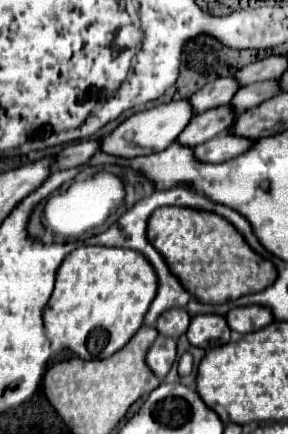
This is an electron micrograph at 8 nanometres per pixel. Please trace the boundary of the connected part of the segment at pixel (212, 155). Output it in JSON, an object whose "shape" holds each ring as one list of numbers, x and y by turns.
{"shape":[[223,132,221,136,195,146,195,156,203,162,225,162,225,160,231,160,231,158,241,156,247,150,251,150,251,146,255,142,257,140]]}

